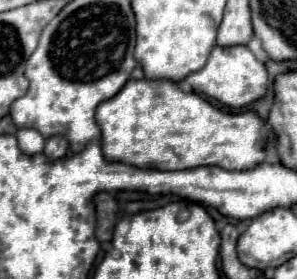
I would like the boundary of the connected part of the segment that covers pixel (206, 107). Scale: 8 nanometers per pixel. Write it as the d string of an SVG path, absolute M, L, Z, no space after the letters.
M130 79L114 97L102 101L96 109L96 123L102 131L102 153L110 161L126 161L126 165L138 165L140 169L194 169L198 165L218 165L222 169L252 169L266 157L266 141L274 139L262 119L254 111L226 113L196 93L184 93L172 81Z

